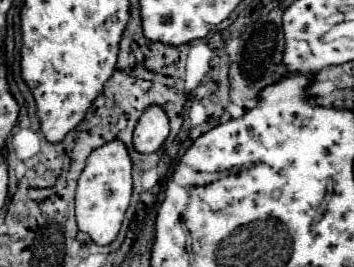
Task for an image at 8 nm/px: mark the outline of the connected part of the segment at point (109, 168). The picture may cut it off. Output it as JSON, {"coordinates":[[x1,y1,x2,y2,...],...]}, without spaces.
{"coordinates":[[115,138,91,152,91,156,87,158,87,164,79,176,77,194,75,194,77,224,79,224,81,232,89,234,97,244,109,244,119,234,125,210,131,200,131,188,133,188,131,166,133,164,131,164,127,146,119,138]]}

